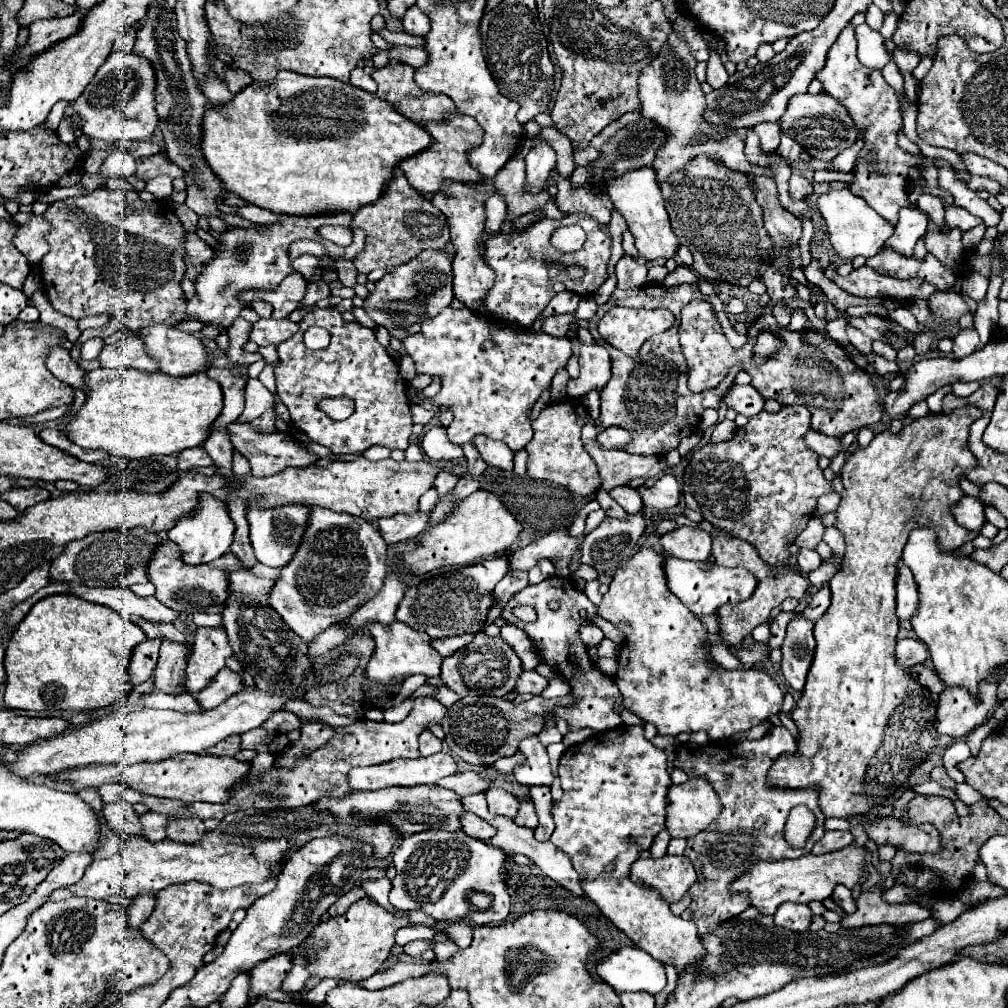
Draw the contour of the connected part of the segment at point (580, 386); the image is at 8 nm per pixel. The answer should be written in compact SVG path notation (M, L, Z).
M580 344L580 376L568 382L568 394L586 396L590 390L602 390L610 380L610 354L602 344Z

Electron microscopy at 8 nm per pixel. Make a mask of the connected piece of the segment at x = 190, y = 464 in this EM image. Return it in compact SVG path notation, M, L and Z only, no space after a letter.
M194 446L194 448L188 448L178 454L180 472L186 472L196 466L210 466L210 456L206 454L206 450L202 446Z

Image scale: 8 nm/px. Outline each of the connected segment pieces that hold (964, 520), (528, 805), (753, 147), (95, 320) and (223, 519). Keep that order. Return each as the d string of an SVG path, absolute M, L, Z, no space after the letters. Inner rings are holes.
M962 496L960 502L952 508L952 514L960 526L964 526L968 532L980 532L980 528L986 522L984 504L978 498Z
M524 796L524 798L518 798L518 816L516 816L516 824L518 826L528 826L528 828L536 828L538 826L538 816L536 816L536 810L534 810L534 802L530 796Z
M750 128L748 130L748 138L746 138L746 158L748 158L748 162L766 168L770 164L770 156L772 154L776 154L776 152L764 152L760 148L760 140L758 140L756 132Z
M108 314L100 316L87 316L78 321L78 328L83 331L88 328L104 326L104 324L108 323L108 320L110 320L110 316L108 316Z
M200 494L198 506L182 516L172 530L168 530L168 538L176 542L182 550L182 560L186 564L208 564L216 558L220 558L234 540L234 522L228 516L228 510L222 500L216 500L216 496Z

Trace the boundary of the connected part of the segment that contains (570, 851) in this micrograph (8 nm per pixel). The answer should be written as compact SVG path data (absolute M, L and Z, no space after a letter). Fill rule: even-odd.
M620 726L594 734L584 744L566 748L560 758L558 778L564 796L552 808L556 830L550 842L570 856L572 866L582 878L596 878L604 874L612 878L626 878L630 874L632 862L638 858L638 852L648 850L656 834L664 830L666 794L672 786L668 758L664 750L656 748L650 740L646 740L640 726Z

